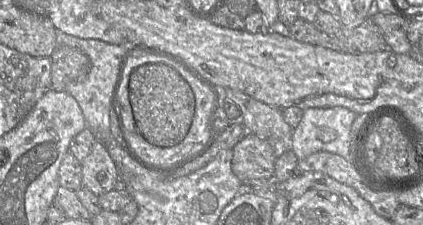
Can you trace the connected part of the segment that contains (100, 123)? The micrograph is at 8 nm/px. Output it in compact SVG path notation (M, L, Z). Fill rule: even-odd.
M56 29L57 45L76 47L84 52L90 59L91 68L87 77L76 83L69 84L65 91L79 104L84 115L86 125L96 135L96 140L105 146L106 141L115 140L110 132L110 110L115 84L118 76L118 67L123 55L123 45L113 45L95 39L79 39L64 34Z

